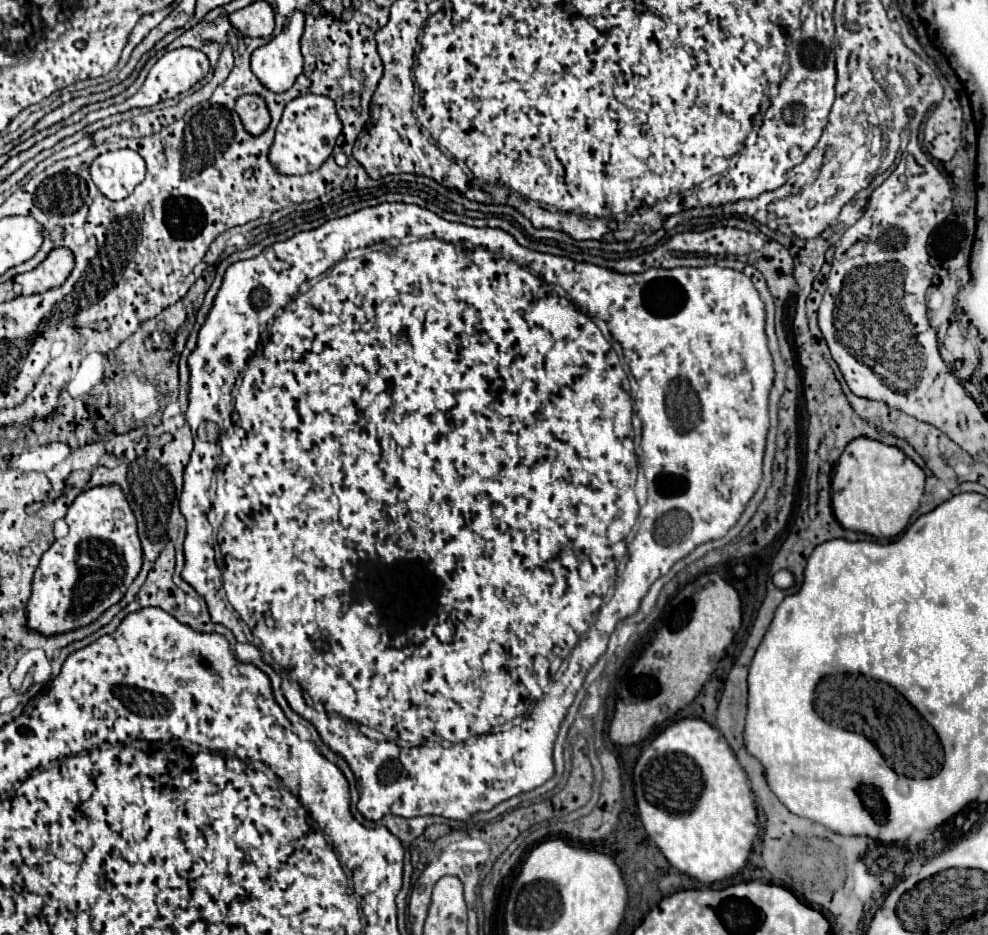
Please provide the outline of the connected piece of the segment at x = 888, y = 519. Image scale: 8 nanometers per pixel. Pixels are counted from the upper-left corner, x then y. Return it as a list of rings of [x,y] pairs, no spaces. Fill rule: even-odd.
[[[856,437],[852,439],[846,449],[842,451],[834,475],[832,475],[832,511],[838,523],[852,531],[862,531],[866,535],[878,537],[878,539],[892,539],[900,535],[912,513],[920,505],[920,497],[924,493],[924,471],[896,445],[886,445],[882,441],[870,439],[870,437]]]

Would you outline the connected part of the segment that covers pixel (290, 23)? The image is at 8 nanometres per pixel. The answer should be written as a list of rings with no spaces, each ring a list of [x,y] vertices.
[[[296,11],[290,19],[284,23],[284,31],[276,37],[272,37],[266,45],[258,47],[252,53],[252,71],[254,75],[274,93],[282,93],[292,87],[296,77],[302,73],[302,53],[300,53],[300,37],[304,31],[304,13]]]

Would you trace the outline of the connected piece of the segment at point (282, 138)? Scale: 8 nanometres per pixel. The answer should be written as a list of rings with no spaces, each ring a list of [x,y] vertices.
[[[312,93],[300,95],[292,99],[282,113],[282,119],[276,127],[274,145],[270,149],[270,159],[284,175],[304,175],[316,171],[332,153],[332,147],[340,131],[342,131],[342,121],[330,97]]]

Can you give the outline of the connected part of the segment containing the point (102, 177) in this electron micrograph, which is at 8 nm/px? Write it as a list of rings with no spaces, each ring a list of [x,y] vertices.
[[[132,149],[108,151],[94,159],[92,181],[108,199],[124,199],[146,175],[144,159]]]

